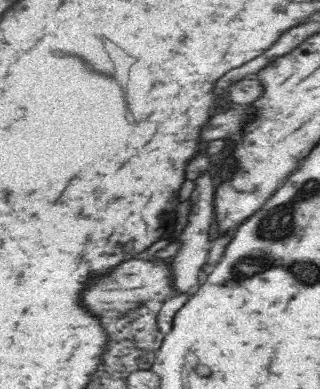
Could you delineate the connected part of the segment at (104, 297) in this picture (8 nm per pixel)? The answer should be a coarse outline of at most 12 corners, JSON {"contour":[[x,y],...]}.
{"contour":[[126,260],[88,280],[82,304],[119,319],[168,300],[166,260]]}

